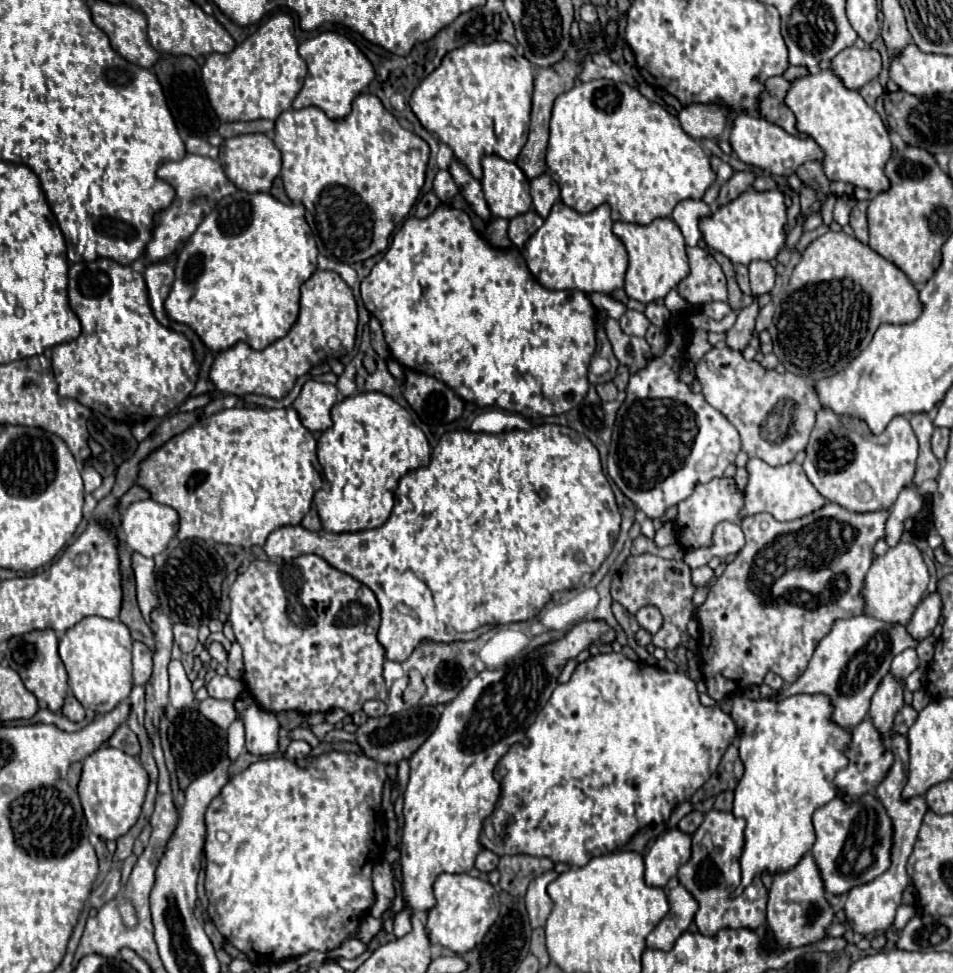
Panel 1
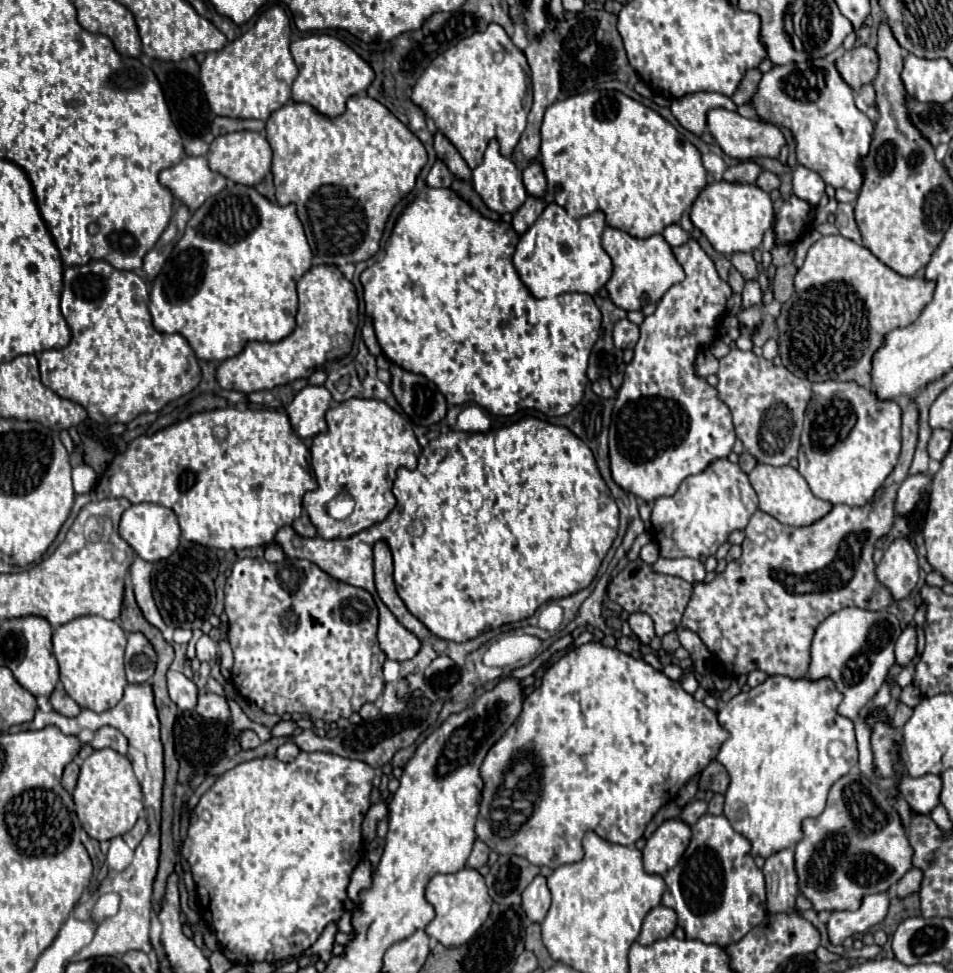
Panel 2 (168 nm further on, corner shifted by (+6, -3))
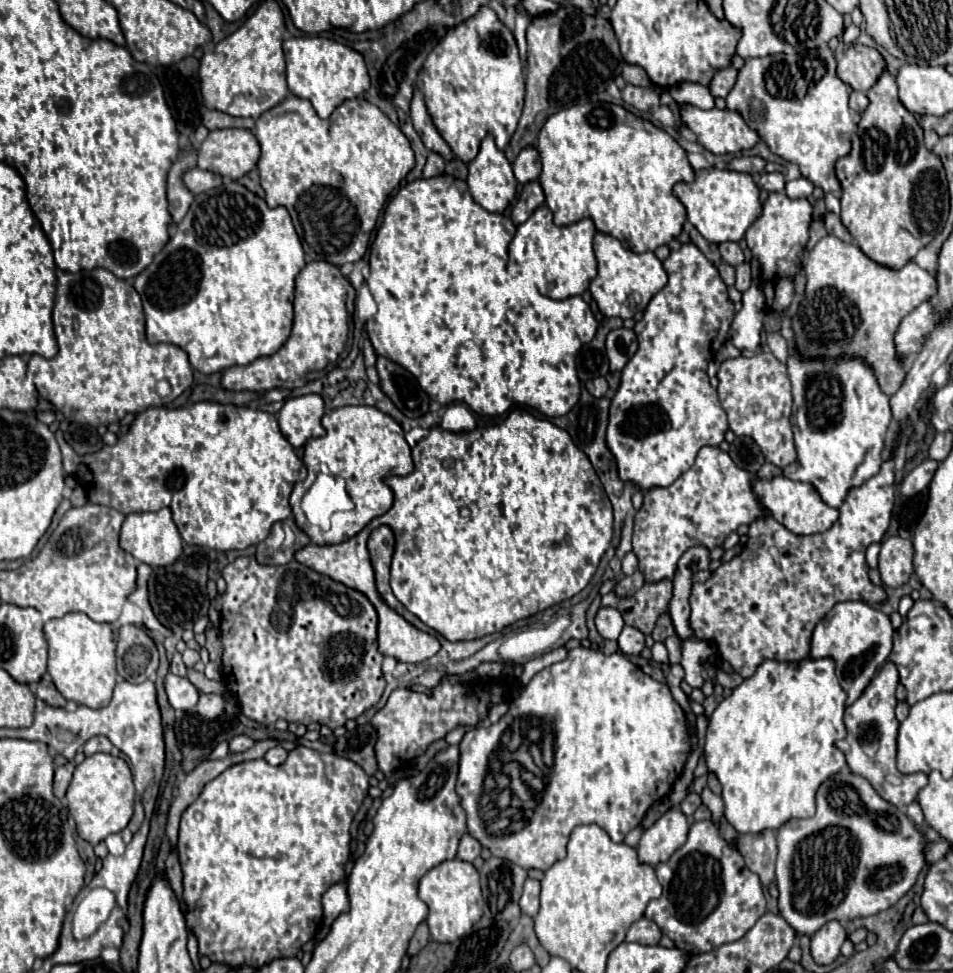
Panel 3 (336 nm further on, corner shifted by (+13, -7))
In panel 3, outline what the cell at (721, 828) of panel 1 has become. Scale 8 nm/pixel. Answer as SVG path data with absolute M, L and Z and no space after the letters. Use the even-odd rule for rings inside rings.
M694 821L688 841L674 851L668 861L656 865L656 877L664 891L660 899L648 903L644 915L688 955L706 953L742 939L766 913L766 899L758 875L754 875L742 855L720 837L712 821Z

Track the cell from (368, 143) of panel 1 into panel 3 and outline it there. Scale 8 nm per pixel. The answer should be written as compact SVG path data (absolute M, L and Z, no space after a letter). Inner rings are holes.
M288 95L282 103L256 119L256 139L262 149L258 173L268 207L282 205L288 209L308 261L328 261L338 267L364 257L390 193L414 167L414 151L400 127L364 97L344 101L328 119L320 119L308 99Z

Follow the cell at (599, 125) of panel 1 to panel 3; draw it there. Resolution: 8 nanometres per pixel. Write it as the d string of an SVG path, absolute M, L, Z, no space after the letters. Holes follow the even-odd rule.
M586 103L586 105L574 105L570 109L562 109L562 111L554 113L546 121L546 125L542 127L542 131L538 135L538 145L536 147L538 147L540 159L542 159L542 173L540 173L538 181L540 181L540 185L542 185L544 193L546 193L546 205L554 213L554 223L556 225L572 225L572 223L588 217L588 219L592 219L596 223L598 231L616 237L622 243L622 247L626 247L628 251L646 253L646 251L654 251L660 245L668 245L672 239L676 239L680 235L680 231L682 231L682 227L686 223L686 207L672 195L672 187L676 185L676 181L692 181L694 179L694 169L688 163L686 151L666 131L662 131L662 129L654 127L652 123L642 121L642 119L638 119L634 115L630 115L630 125L628 125L626 115L628 115L626 109L622 109L620 105L612 105L612 103L608 107L606 105L596 105L594 107L590 103Z

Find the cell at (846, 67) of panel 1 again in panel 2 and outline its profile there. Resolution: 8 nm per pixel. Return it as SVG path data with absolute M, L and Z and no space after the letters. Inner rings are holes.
M855 47L837 59L837 71L851 89L871 83L877 75L877 53L871 47Z

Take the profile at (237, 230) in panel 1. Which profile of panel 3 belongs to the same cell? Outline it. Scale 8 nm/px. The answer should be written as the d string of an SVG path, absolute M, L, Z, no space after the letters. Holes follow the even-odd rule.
M224 177L222 185L216 189L210 189L202 195L196 195L186 217L176 225L176 229L172 231L170 241L164 245L164 249L160 253L156 253L154 261L134 279L134 289L140 293L142 297L142 305L144 305L144 315L146 315L146 337L150 345L156 343L172 343L178 345L180 349L186 351L190 365L204 373L218 373L224 371L232 365L248 365L258 357L270 357L274 355L288 339L290 329L292 329L292 299L294 299L294 279L300 273L300 269L306 265L304 249L302 243L294 231L292 219L288 215L288 211L284 207L276 207L270 209L266 205L266 201L258 195L254 195L252 191L248 191L244 185L240 185L238 181Z

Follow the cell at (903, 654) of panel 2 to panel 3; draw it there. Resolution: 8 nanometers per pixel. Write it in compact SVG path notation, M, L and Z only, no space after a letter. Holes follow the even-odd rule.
M888 661L868 683L866 691L862 691L862 695L852 705L846 707L844 711L846 737L838 741L836 747L846 755L846 763L854 775L868 779L868 783L882 799L890 801L896 807L906 807L916 799L918 791L928 783L928 775L924 773L902 775L896 769L896 737L900 725L894 715L896 685L898 685L898 669L894 663Z

